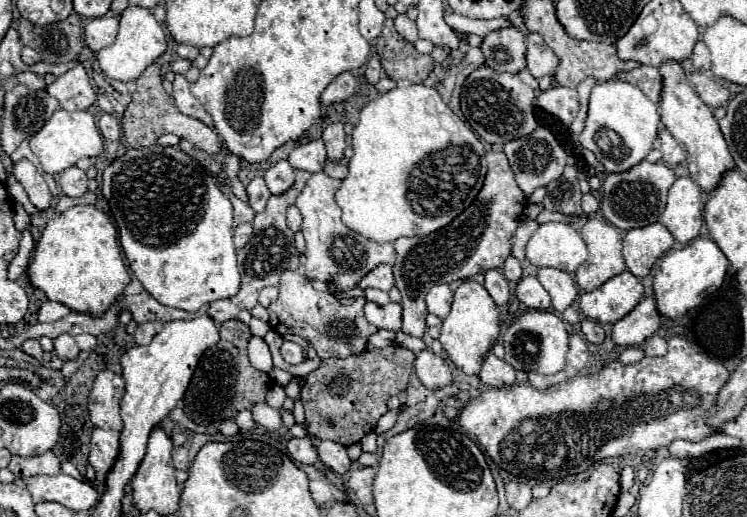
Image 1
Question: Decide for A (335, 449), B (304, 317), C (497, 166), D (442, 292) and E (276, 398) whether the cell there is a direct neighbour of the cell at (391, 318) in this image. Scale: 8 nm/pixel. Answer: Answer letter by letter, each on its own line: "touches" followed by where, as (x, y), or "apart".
A: apart
B: touches (366, 318)
C: touches (401, 316)
D: apart
E: apart

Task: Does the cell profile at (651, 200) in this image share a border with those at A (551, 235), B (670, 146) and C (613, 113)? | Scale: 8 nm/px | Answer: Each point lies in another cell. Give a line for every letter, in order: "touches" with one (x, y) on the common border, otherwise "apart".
A: apart
B: touches (667, 164)
C: touches (625, 170)

